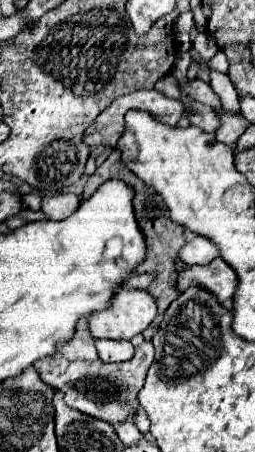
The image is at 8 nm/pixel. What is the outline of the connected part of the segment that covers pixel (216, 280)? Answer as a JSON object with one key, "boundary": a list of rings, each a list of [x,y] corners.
{"boundary":[[[215,258],[207,266],[191,266],[179,274],[179,288],[187,290],[191,282],[197,282],[199,286],[205,286],[213,290],[219,298],[219,302],[225,302],[227,298],[233,298],[237,290],[237,274],[229,264],[225,264],[223,258]]]}

